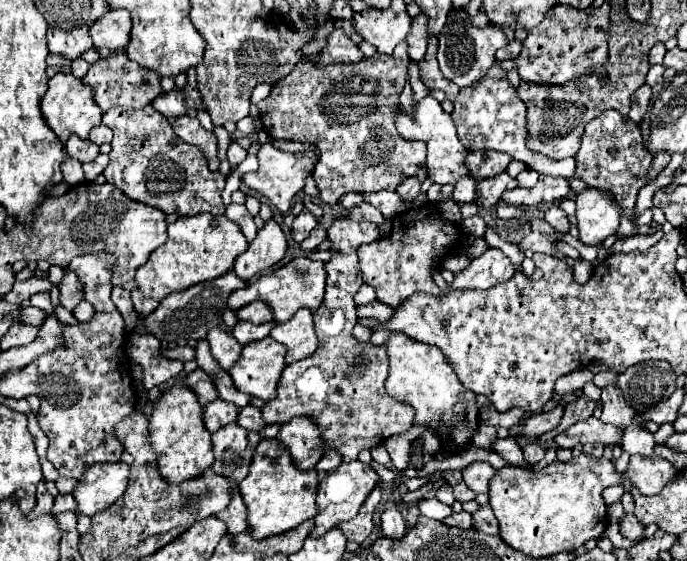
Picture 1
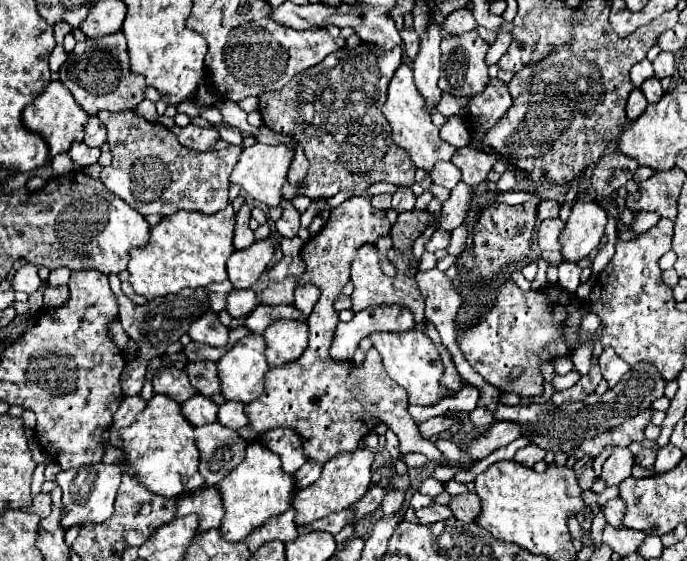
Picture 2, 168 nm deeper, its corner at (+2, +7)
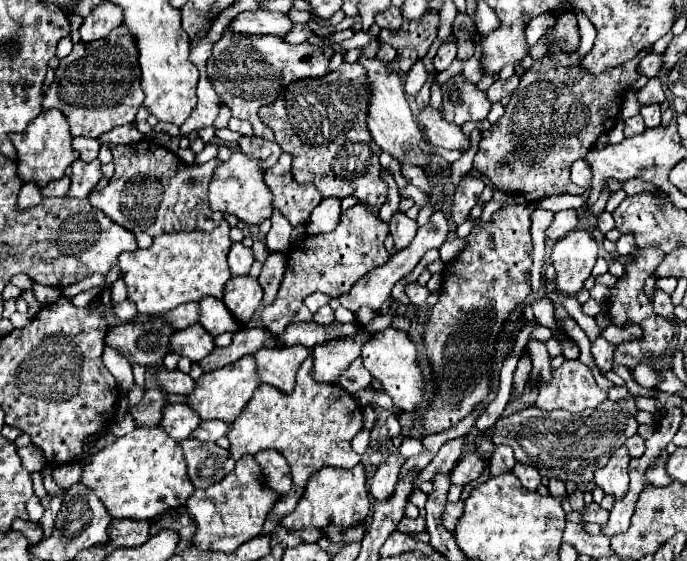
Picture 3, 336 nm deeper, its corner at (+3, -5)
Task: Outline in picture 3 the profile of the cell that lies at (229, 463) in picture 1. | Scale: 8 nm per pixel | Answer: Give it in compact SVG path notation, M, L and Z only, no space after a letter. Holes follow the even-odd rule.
M190 438L182 440L180 446L188 462L188 476L196 488L208 488L234 470L236 460L232 452L216 442L200 442Z

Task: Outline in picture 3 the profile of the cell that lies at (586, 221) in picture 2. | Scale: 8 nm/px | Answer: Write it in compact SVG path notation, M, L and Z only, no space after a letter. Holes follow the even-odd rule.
M572 230L562 240L558 240L554 244L550 260L552 260L554 268L556 268L556 286L558 286L558 290L562 294L576 296L576 292L584 286L584 280L592 274L598 252L600 252L600 244L596 242L596 238L588 230Z

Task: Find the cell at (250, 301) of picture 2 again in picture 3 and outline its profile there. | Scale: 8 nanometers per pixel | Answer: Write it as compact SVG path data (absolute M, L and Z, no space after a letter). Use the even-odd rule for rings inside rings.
M206 298L206 300L200 300L200 304L202 304L200 324L208 332L214 332L214 336L222 332L238 332L242 328L242 324L238 324L238 320L232 316L232 312L226 308L222 300Z

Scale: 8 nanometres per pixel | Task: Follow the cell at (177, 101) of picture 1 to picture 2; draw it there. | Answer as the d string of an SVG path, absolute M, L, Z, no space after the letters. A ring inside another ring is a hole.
M143 100L137 108L133 108L133 112L137 112L141 118L145 120L151 120L151 122L157 122L157 110L155 110L155 104L149 102L149 100Z

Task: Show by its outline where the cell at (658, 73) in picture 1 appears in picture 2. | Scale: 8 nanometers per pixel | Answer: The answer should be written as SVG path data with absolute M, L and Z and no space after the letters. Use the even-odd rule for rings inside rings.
M651 78L651 80L647 80L645 84L643 84L643 94L645 94L645 98L647 98L647 102L649 104L655 104L655 102L659 102L661 100L661 96L663 96L663 90L661 90L661 82L657 80L657 78Z

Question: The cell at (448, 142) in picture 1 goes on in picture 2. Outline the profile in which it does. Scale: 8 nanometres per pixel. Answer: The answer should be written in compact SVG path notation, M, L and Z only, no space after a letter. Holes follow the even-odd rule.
M401 64L395 70L395 76L391 78L391 84L387 90L387 102L383 104L383 114L385 114L387 122L391 124L391 130L393 130L391 138L395 140L395 144L399 144L399 148L409 152L409 156L417 168L431 170L437 160L451 160L451 156L455 154L455 148L449 146L439 136L439 130L433 126L431 116L423 112L423 98L415 90L415 84L411 80L411 68L407 64Z

